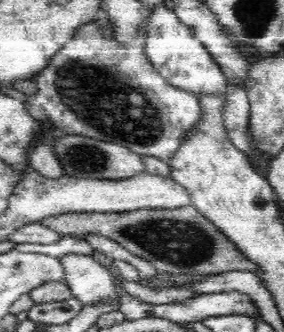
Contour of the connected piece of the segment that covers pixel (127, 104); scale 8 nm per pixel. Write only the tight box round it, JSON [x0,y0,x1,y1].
[27,21,201,160]

